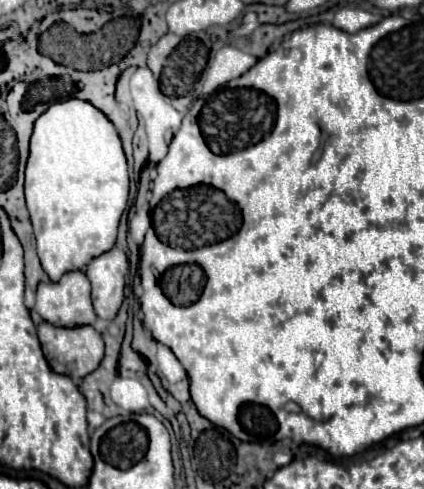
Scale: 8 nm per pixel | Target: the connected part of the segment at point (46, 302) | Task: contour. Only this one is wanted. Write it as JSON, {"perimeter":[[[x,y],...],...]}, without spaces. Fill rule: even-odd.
{"perimeter":[[[69,271],[59,281],[43,281],[37,287],[35,311],[53,325],[87,325],[95,321],[95,311],[91,305],[91,285],[83,271]]]}

